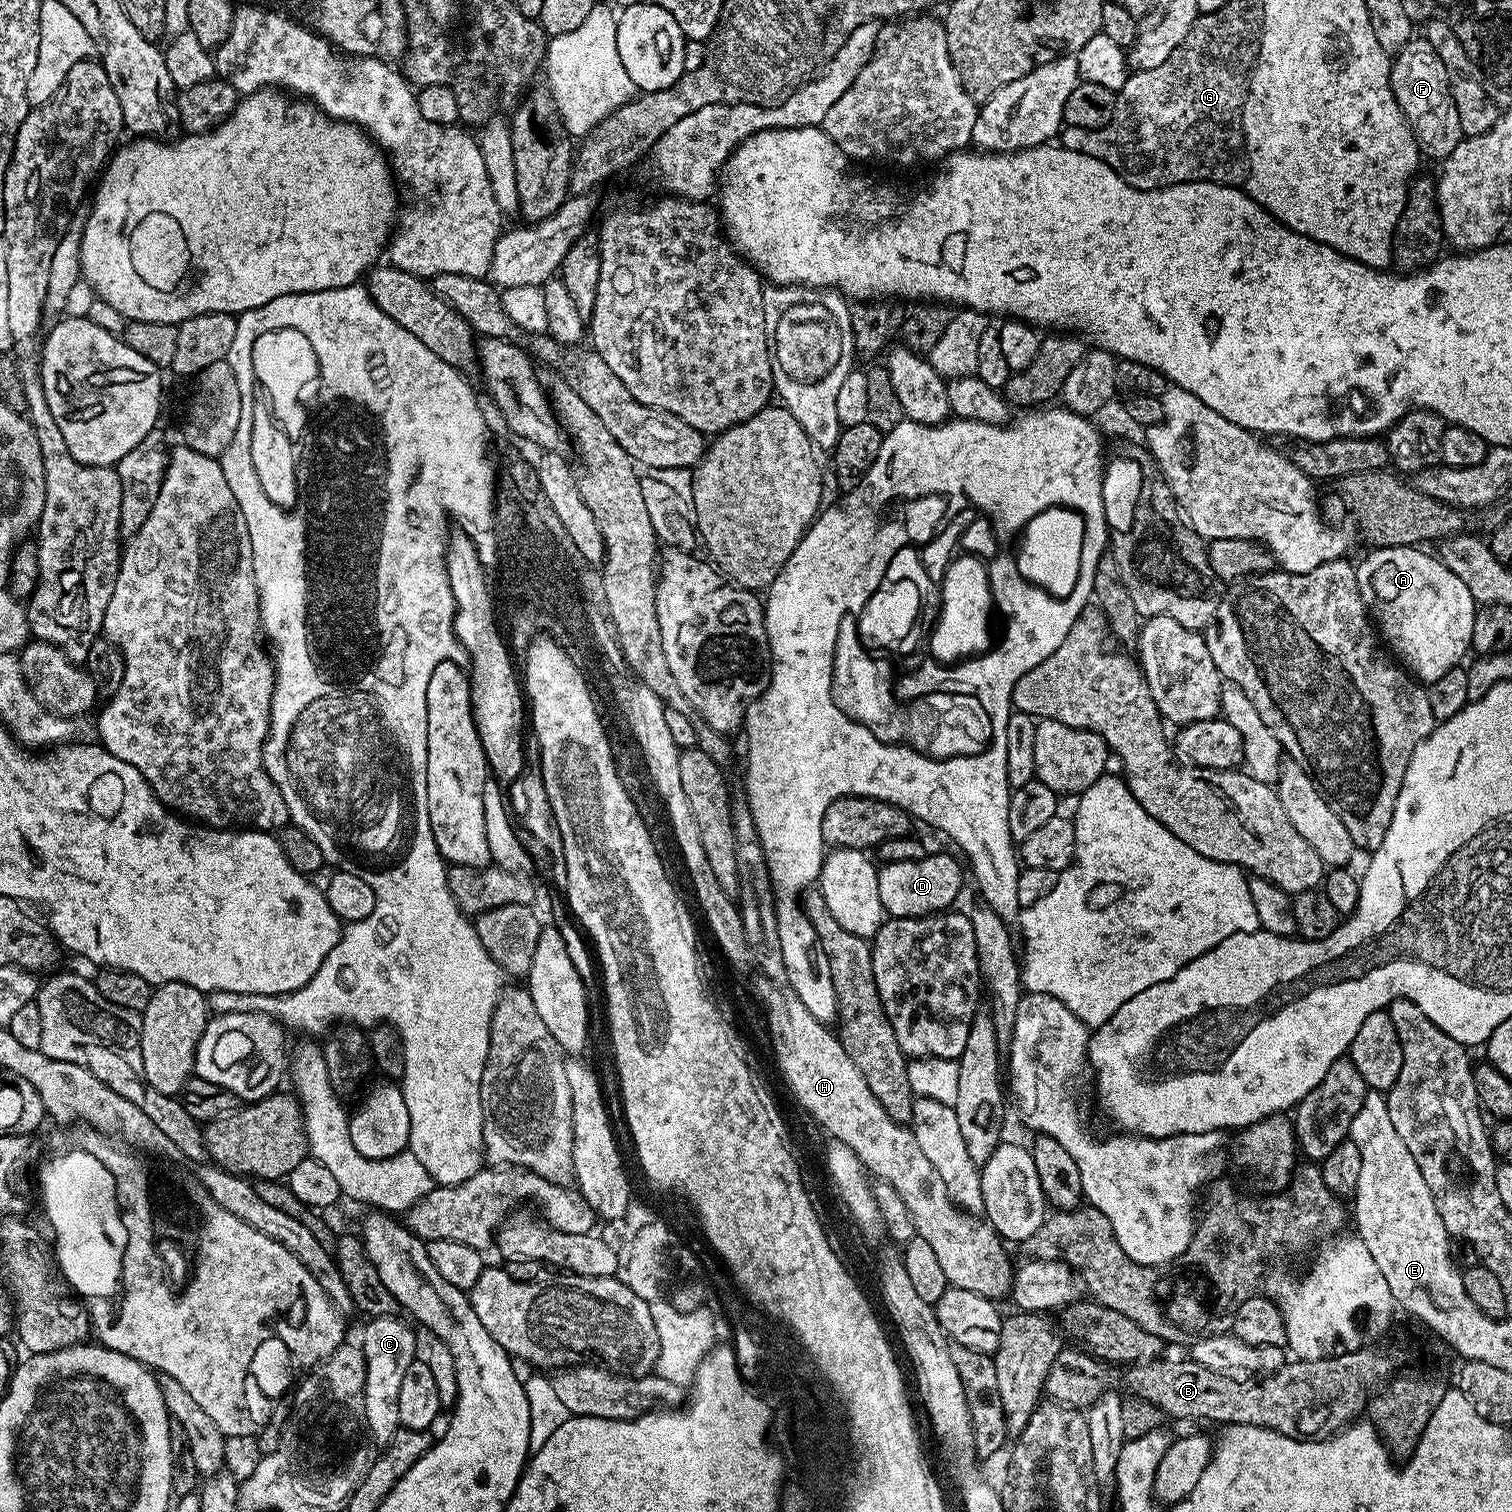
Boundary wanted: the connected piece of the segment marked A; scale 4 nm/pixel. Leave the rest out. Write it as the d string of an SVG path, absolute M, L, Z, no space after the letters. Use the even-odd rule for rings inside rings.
M1416 546L1410 547L1386 547L1375 548L1369 551L1369 555L1361 562L1357 563L1356 577L1358 578L1359 592L1362 594L1363 602L1367 605L1369 613L1373 616L1375 623L1378 625L1381 635L1384 637L1387 647L1391 653L1421 682L1429 684L1442 678L1443 674L1454 667L1457 667L1463 660L1464 654L1468 654L1471 649L1472 628L1474 628L1474 620L1478 605L1466 584L1452 570L1435 555L1424 553L1423 549Z

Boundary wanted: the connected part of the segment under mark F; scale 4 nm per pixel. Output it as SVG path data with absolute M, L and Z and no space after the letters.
M1413 38L1391 57L1388 74L1392 93L1404 115L1404 121L1412 127L1421 157L1428 159L1429 156L1436 162L1442 162L1464 136L1458 122L1458 110L1454 110L1454 98L1450 94L1450 82L1446 78L1446 66L1442 66L1442 58L1434 54L1434 46L1430 46L1428 40Z

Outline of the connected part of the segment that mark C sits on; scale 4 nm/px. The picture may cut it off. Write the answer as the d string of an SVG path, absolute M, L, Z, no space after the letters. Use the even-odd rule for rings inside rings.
M399 1315L377 1316L367 1321L364 1328L364 1361L366 1362L366 1380L364 1386L364 1423L368 1435L377 1445L390 1443L394 1434L401 1429L398 1418L398 1394L402 1387L402 1378L406 1375L406 1366L416 1358L416 1331L407 1319L399 1320Z

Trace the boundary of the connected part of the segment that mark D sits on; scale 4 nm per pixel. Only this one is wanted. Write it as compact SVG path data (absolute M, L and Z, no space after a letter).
M925 854L920 860L883 863L878 869L878 894L881 895L885 913L892 918L898 916L930 916L953 907L964 888L966 872L952 856Z

